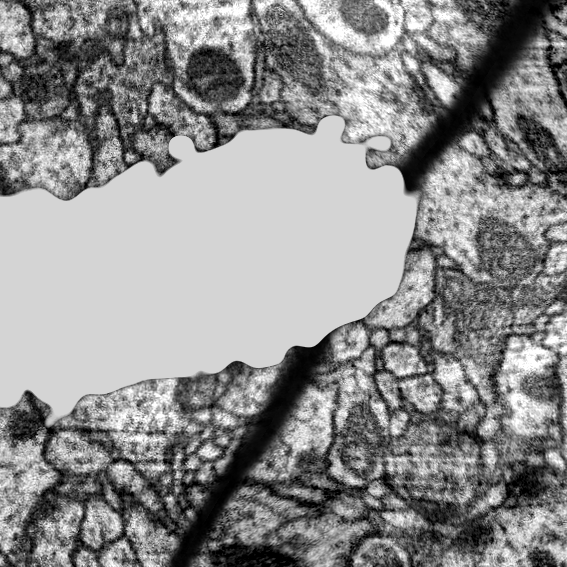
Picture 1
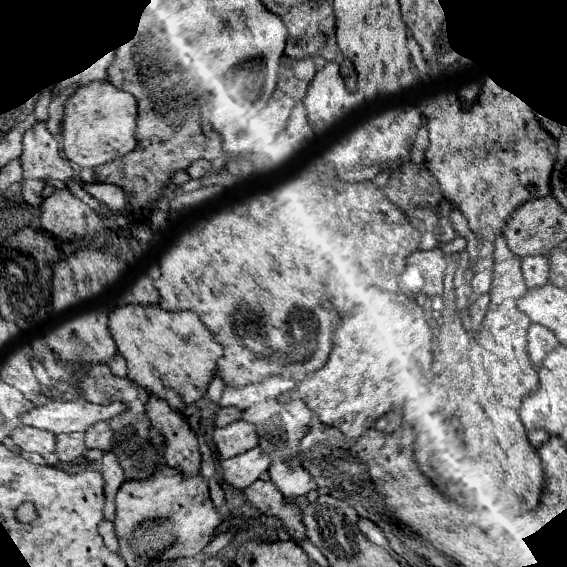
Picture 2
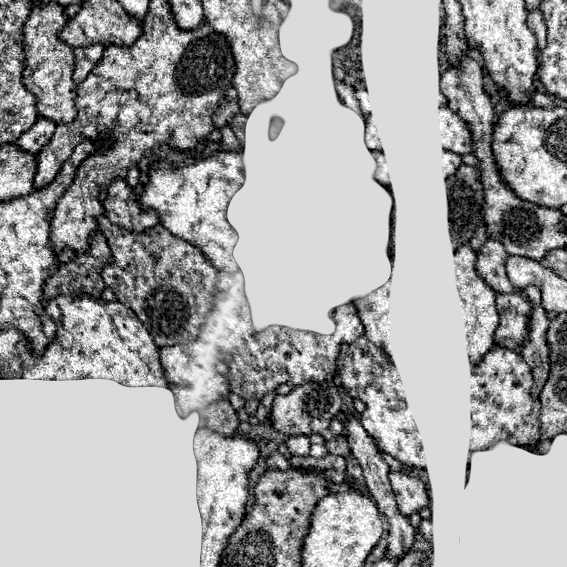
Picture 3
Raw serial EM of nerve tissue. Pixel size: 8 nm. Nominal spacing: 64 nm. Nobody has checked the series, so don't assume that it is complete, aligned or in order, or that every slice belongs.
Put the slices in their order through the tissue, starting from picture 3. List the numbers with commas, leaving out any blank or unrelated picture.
3, 2, 1

